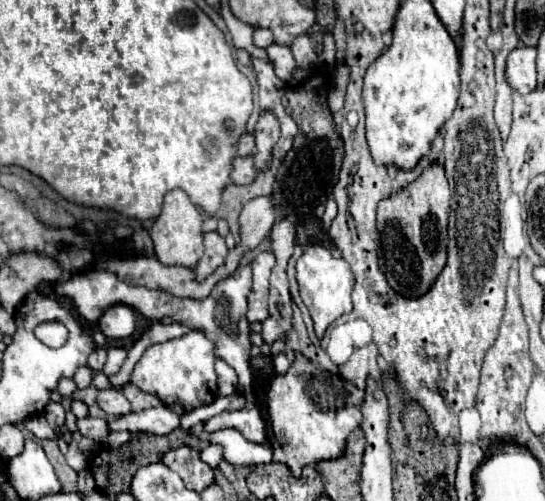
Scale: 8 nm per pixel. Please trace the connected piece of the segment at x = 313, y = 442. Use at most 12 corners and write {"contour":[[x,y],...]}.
{"contour":[[297,354],[267,406],[273,460],[339,458],[365,392]]}

